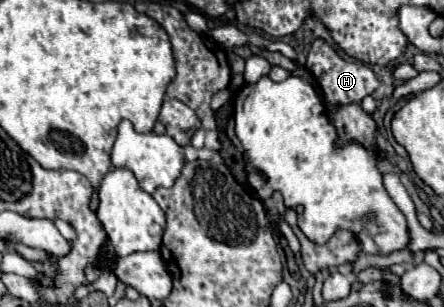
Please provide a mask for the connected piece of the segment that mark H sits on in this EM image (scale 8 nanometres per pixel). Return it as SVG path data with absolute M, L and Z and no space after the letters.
M317 38L311 44L311 50L307 54L307 62L305 68L313 74L313 78L319 82L321 90L331 96L327 98L327 104L337 106L337 104L349 104L349 102L361 102L367 94L373 94L379 88L379 76L363 62L357 60L345 60L341 58L335 48L325 42L323 38Z

